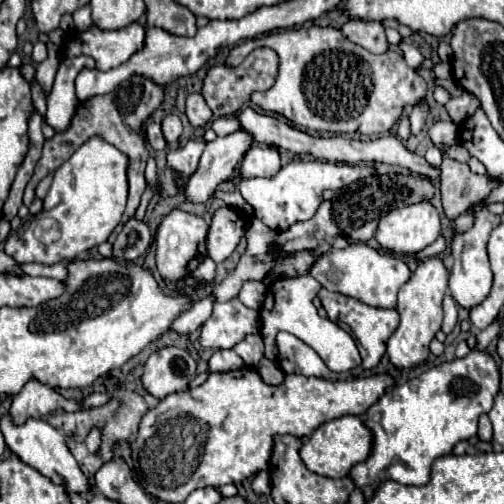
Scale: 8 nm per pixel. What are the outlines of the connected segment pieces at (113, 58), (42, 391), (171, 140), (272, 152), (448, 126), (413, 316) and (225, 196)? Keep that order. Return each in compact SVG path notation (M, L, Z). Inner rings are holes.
M137 22L121 30L101 30L91 26L87 32L77 32L65 42L65 56L91 56L99 70L111 70L127 62L133 52L143 46L145 28Z
M31 378L23 390L19 394L13 396L13 404L11 404L11 416L17 424L25 422L29 416L45 416L53 410L63 408L65 412L75 412L81 410L81 402L79 400L67 400L63 398L57 390L53 390L51 386L39 382L37 378Z
M167 114L167 116L163 118L163 136L165 136L167 144L169 144L169 146L175 146L181 134L183 134L183 126L181 126L179 116Z
M253 144L247 150L247 156L239 162L239 176L241 178L271 178L279 172L281 160L279 152L267 144Z
M447 120L447 122L435 122L431 126L431 130L429 130L429 136L431 136L431 140L433 140L435 146L449 148L451 144L457 142L459 126L455 122L451 122L451 120Z
M439 256L419 262L417 270L411 274L407 284L399 290L397 312L401 316L401 324L395 334L387 342L387 356L397 368L413 368L427 360L429 342L435 338L435 332L441 328L443 320L443 296L447 292L447 268Z
M216 190L216 192L214 192L214 197L223 199L223 201L228 206L242 210L246 216L253 215L253 209L251 208L251 206L249 206L249 204L247 204L247 202L245 202L245 200L238 191L229 193Z

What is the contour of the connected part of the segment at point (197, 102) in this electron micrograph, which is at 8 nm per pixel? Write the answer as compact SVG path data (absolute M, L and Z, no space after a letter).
M189 94L187 98L187 118L193 126L205 126L213 114L201 94Z

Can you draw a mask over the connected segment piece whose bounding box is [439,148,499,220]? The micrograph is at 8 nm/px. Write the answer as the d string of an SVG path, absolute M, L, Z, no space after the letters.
M441 148L441 152L443 152L443 162L439 166L441 168L439 184L441 184L443 210L449 220L455 220L473 202L487 198L491 190L499 186L499 180L491 180L491 176L487 174L483 176L473 174L467 164L449 158L445 148Z

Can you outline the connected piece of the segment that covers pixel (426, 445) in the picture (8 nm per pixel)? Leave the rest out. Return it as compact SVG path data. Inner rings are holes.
M471 350L465 358L457 358L453 362L445 362L435 366L421 376L405 382L403 386L395 386L387 390L365 414L365 426L373 434L373 446L367 460L355 464L349 472L349 478L363 492L365 502L371 500L375 488L387 480L395 480L401 484L423 486L431 478L431 464L439 456L451 454L453 446L461 440L469 440L477 434L477 420L483 412L489 412L493 406L493 398L499 392L499 366L487 352Z

